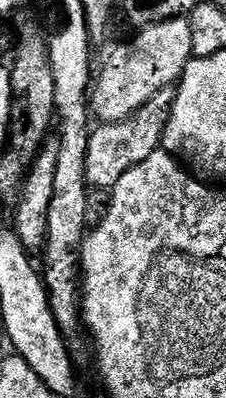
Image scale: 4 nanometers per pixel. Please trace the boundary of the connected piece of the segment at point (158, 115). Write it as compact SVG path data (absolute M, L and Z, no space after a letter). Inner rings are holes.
M172 87L164 88L133 116L116 122L105 122L101 129L94 131L89 137L89 152L86 154L85 172L88 179L105 190L112 190L139 162L151 158L153 152L162 147L165 138L165 128L168 126L170 112L173 109L175 92Z

